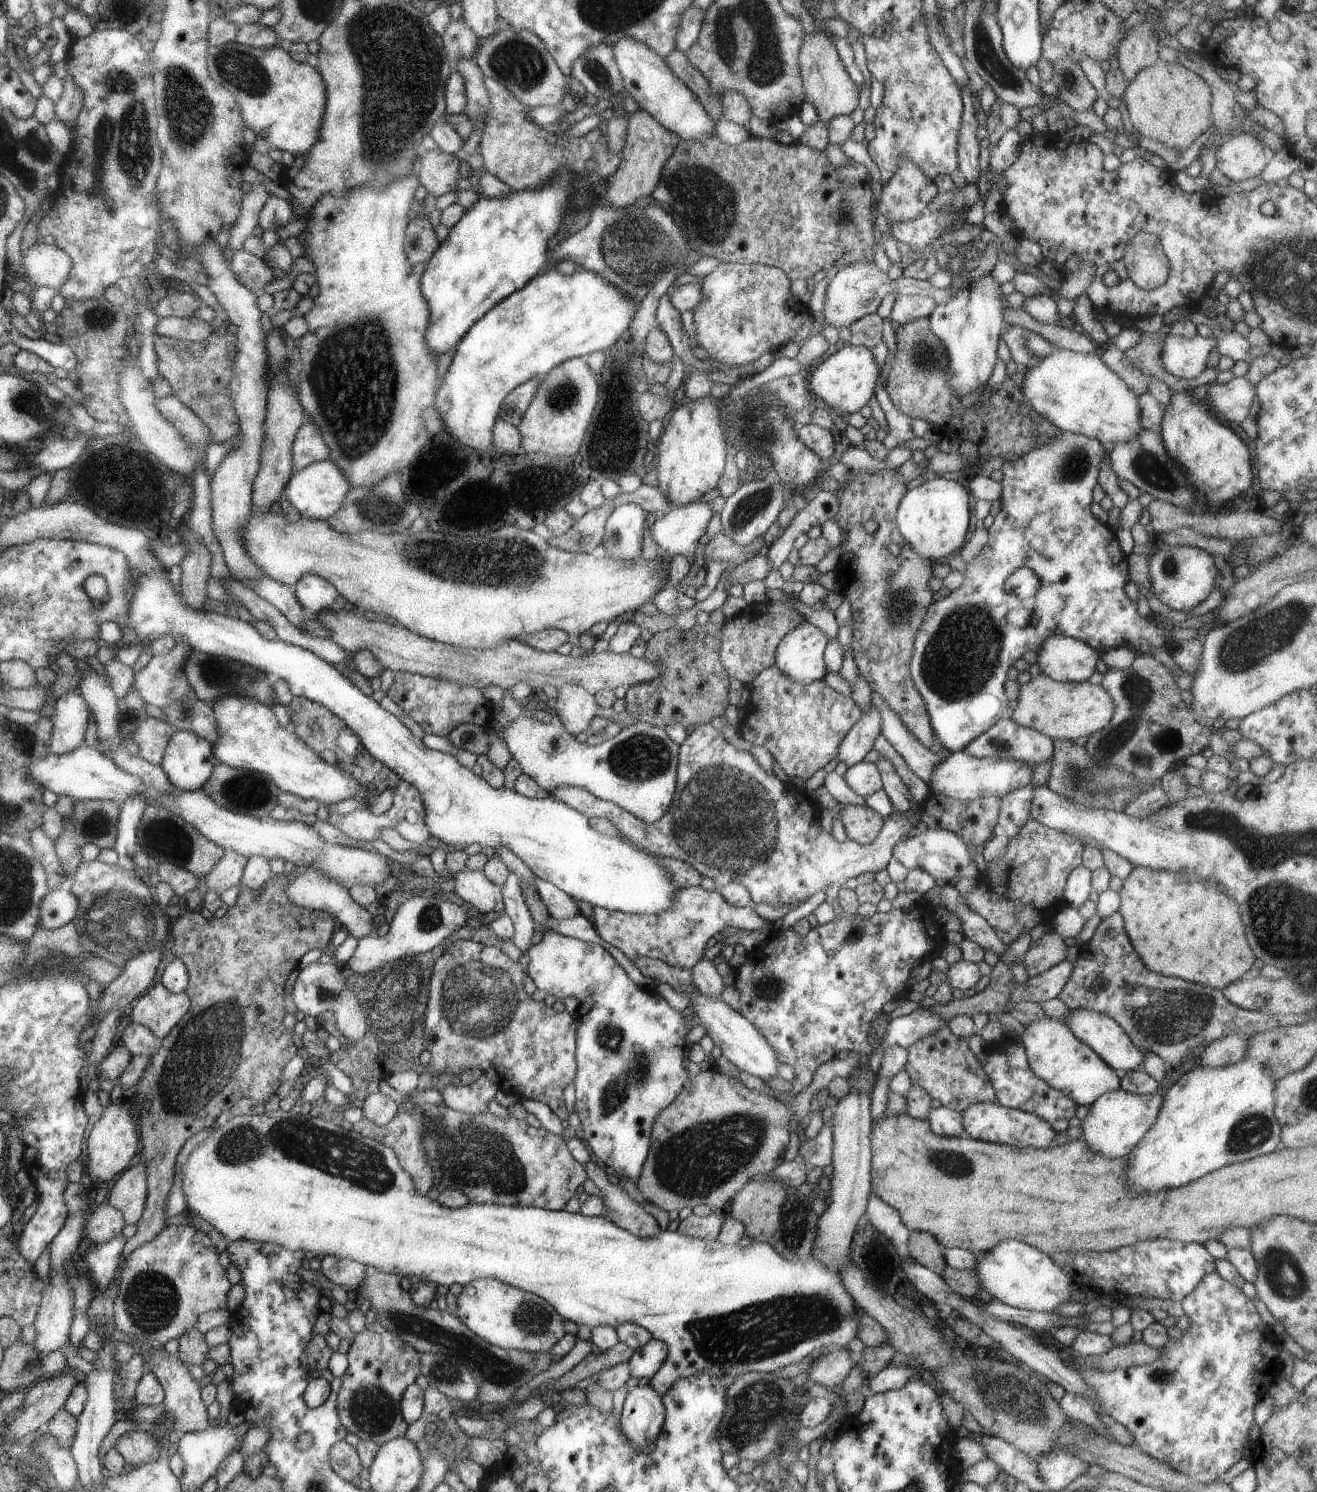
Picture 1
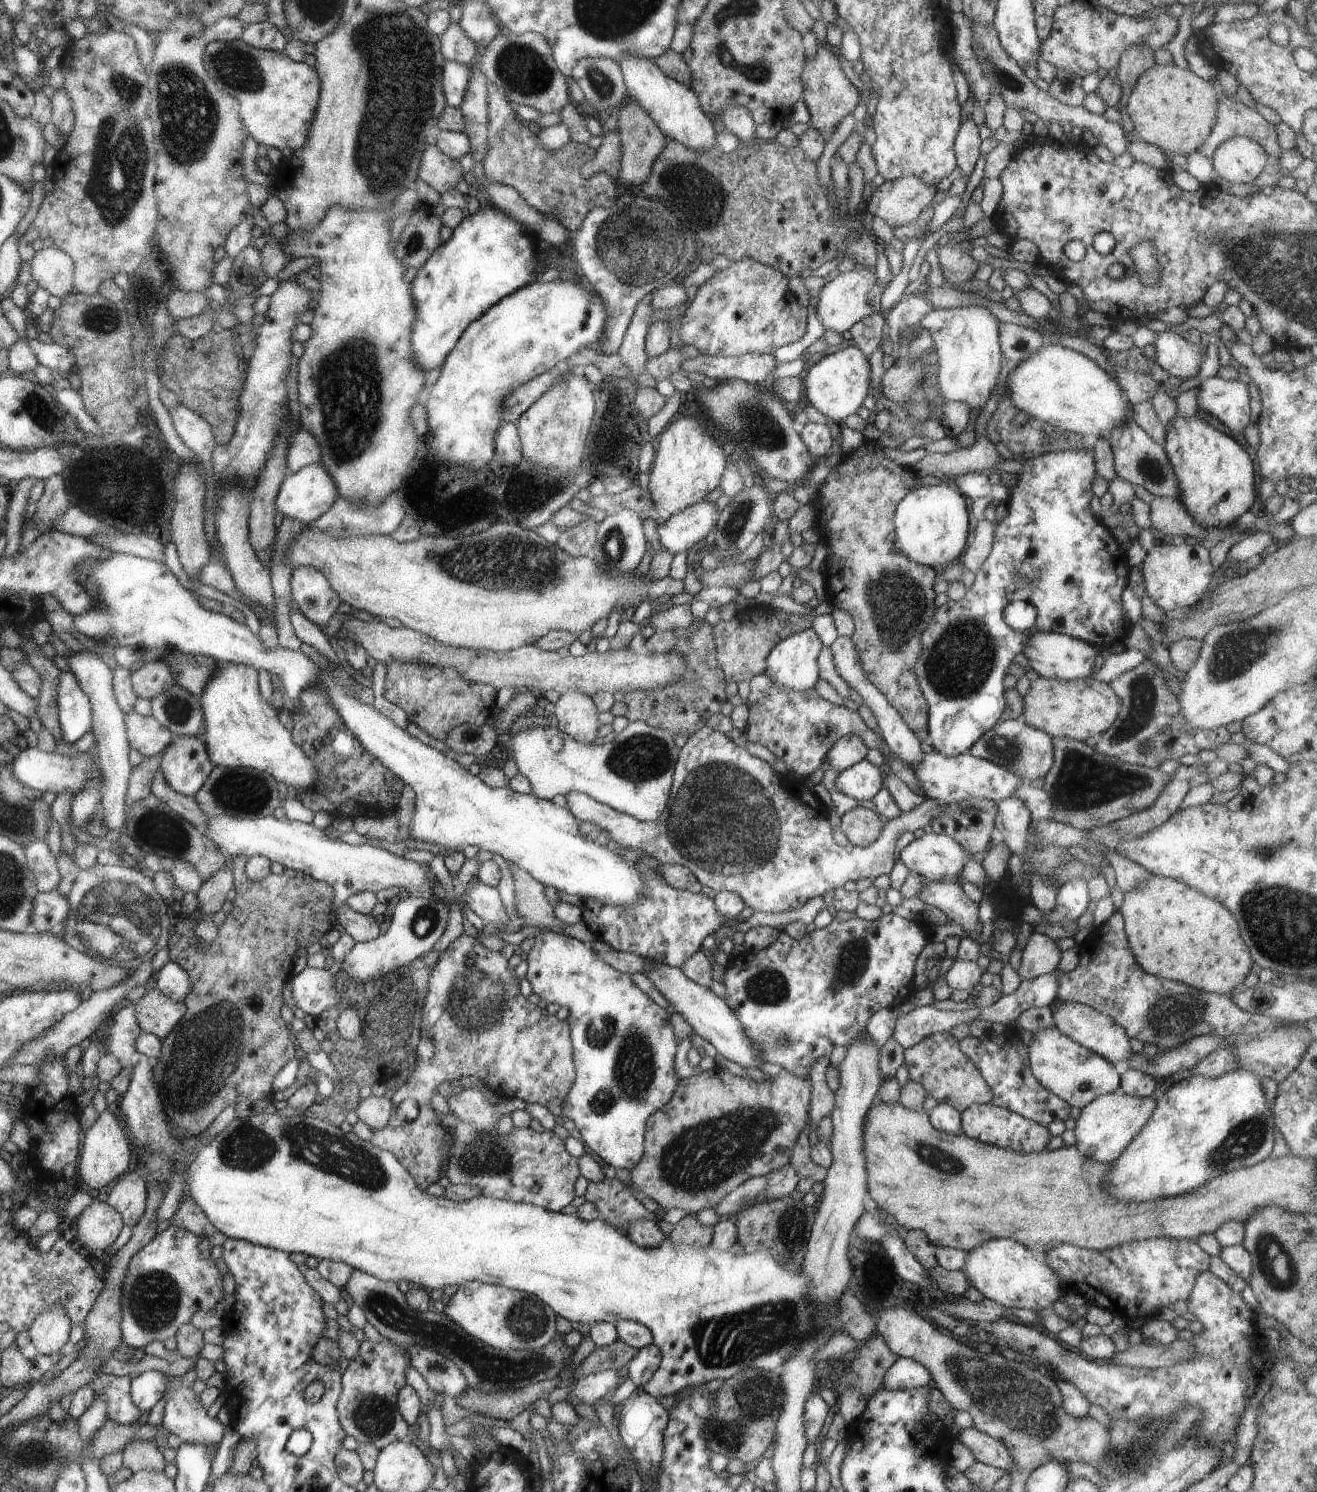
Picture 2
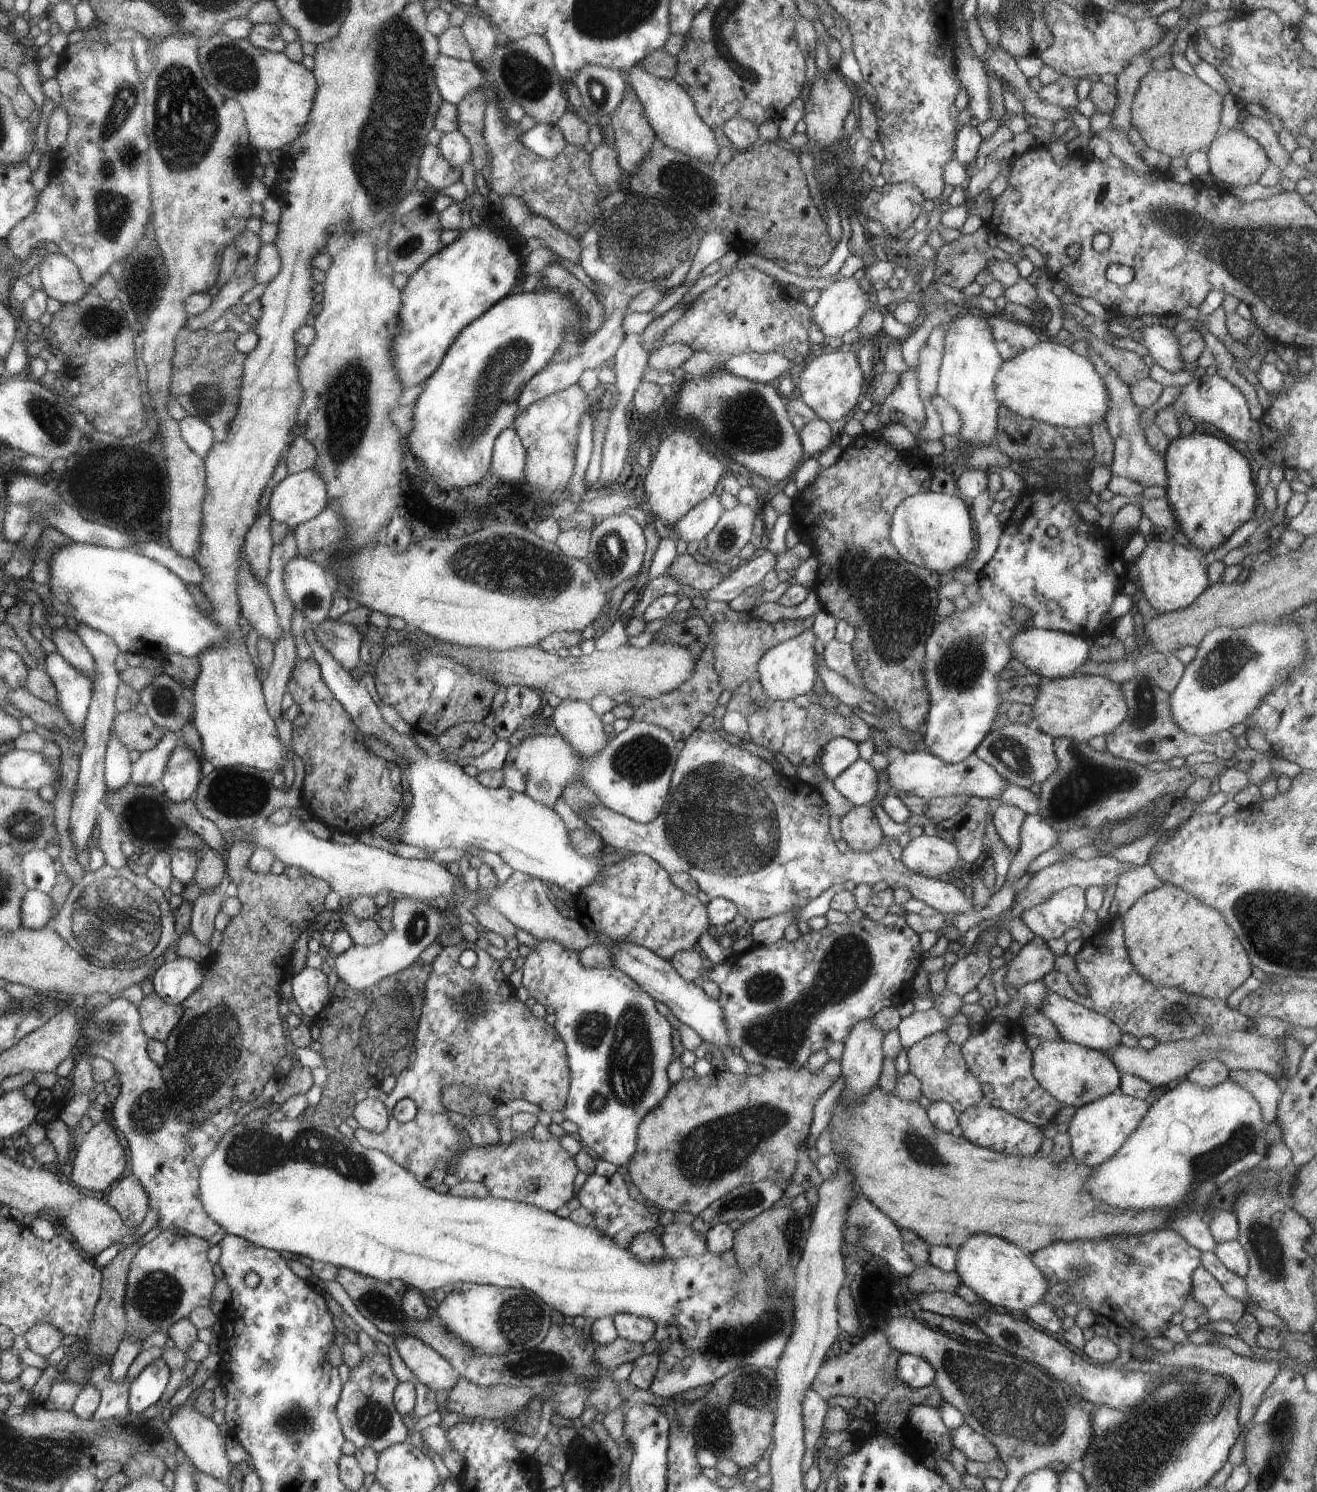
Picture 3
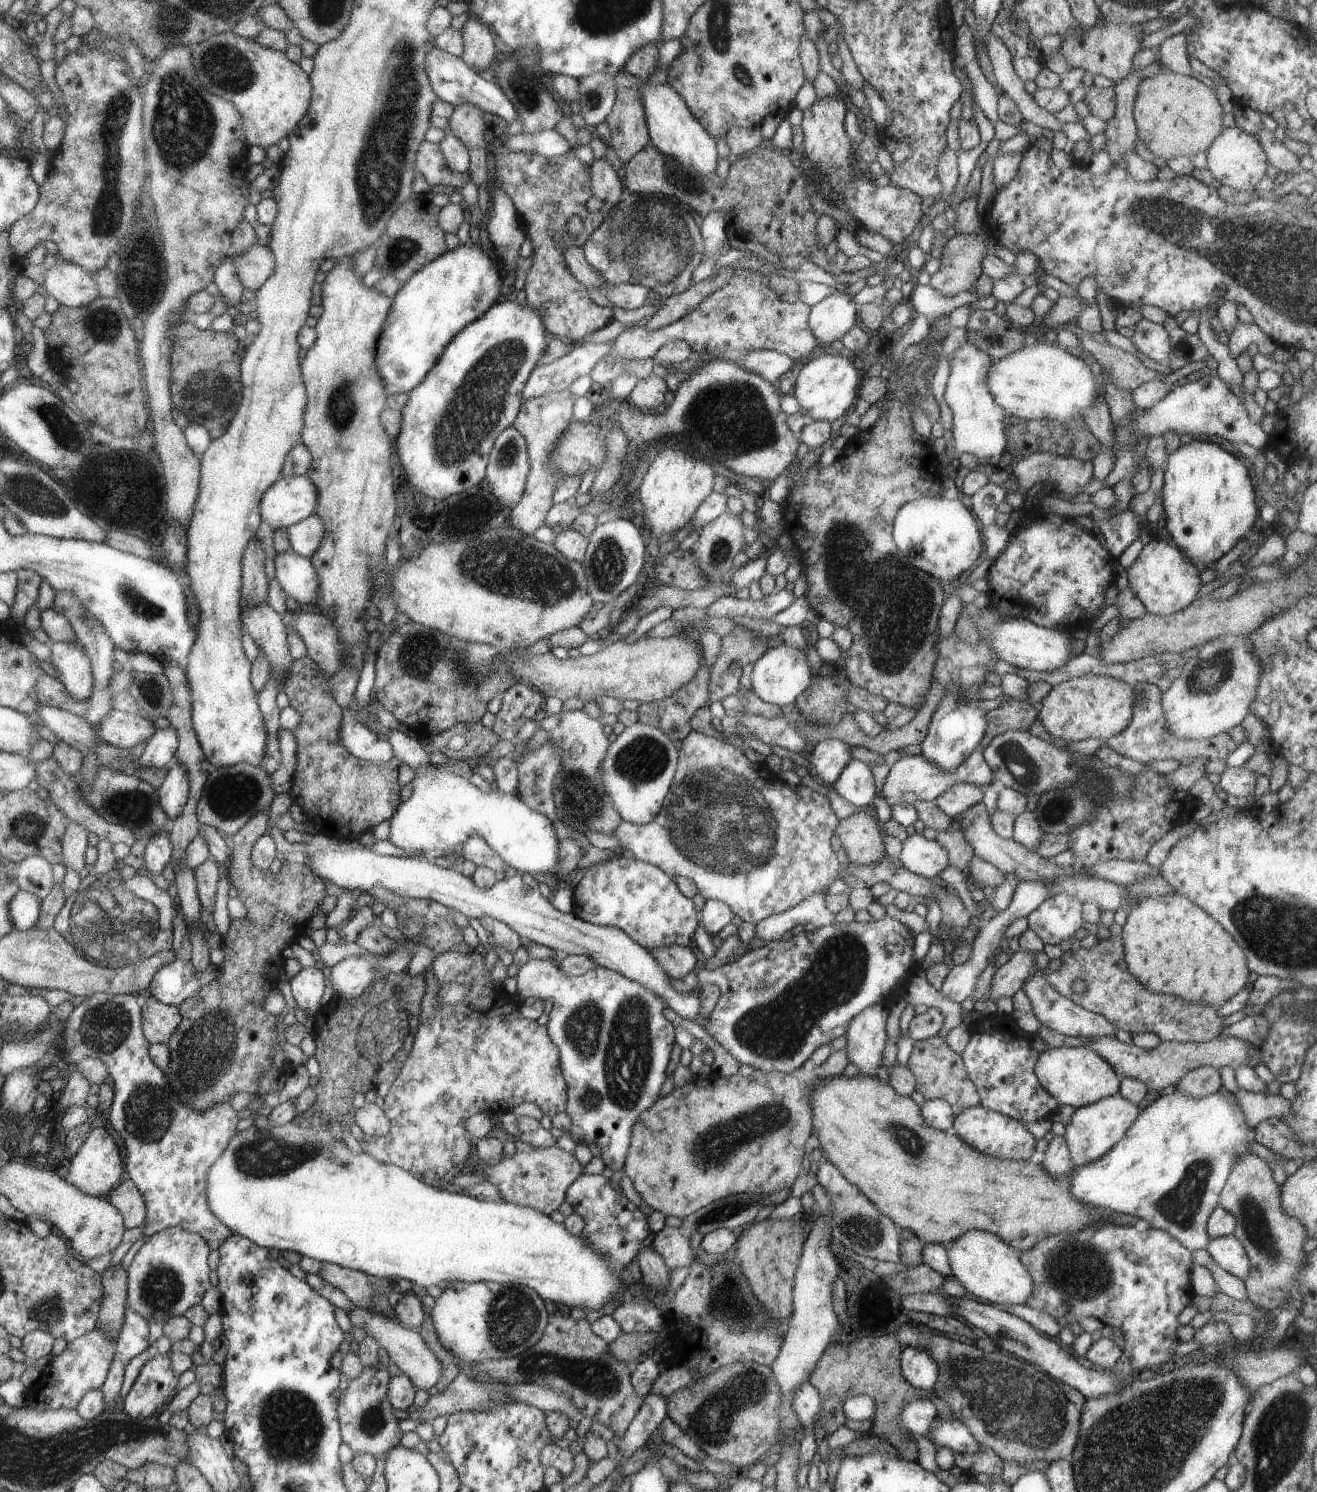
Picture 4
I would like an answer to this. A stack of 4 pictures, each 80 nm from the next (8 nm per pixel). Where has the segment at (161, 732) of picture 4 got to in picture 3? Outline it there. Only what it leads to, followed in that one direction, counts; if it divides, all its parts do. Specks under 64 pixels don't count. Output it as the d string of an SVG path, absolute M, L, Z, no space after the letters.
M166 730L150 750L144 751L131 766L131 780L139 785L158 785L169 756L180 743L179 734Z

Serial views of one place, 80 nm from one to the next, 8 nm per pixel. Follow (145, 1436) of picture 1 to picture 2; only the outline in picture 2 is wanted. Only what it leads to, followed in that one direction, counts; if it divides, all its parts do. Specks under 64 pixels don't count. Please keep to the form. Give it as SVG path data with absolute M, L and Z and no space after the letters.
M132 1441L123 1450L123 1465L132 1470L138 1471L164 1471L166 1461L162 1452L158 1451L157 1444L153 1441Z

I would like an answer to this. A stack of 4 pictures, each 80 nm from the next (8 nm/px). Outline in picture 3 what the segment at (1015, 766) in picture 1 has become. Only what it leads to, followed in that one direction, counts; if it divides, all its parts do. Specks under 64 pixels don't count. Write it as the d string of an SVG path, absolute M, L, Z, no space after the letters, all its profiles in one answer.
M892 746L889 750L892 762L887 767L886 776L891 786L891 794L916 795L926 802L938 797L969 796L986 799L998 799L1006 788L1007 782L989 764L986 764L976 753L972 753L959 763L945 763L926 751L907 753Z

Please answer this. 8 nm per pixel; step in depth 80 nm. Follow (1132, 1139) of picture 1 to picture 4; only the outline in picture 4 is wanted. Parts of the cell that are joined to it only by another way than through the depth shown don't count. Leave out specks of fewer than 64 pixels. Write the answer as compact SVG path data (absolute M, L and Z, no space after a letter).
M1119 1092L1111 1097L1077 1108L1070 1118L1070 1122L1065 1125L1065 1134L1063 1135L1074 1168L1093 1163L1112 1149L1132 1126L1140 1111L1138 1105L1126 1100Z

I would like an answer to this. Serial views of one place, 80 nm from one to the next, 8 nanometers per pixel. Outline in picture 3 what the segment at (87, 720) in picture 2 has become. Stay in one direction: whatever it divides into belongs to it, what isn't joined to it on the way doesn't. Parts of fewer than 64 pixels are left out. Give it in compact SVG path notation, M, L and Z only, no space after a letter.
M58 651L45 654L45 671L54 681L60 707L73 724L83 732L87 710L91 701L93 682L79 668L72 666Z

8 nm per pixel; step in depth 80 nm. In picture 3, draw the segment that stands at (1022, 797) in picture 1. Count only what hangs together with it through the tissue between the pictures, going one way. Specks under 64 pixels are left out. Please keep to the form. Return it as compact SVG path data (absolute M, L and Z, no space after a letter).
M1000 803L994 812L994 828L1012 854L1020 848L1019 834L1026 815L1019 808L1004 803Z

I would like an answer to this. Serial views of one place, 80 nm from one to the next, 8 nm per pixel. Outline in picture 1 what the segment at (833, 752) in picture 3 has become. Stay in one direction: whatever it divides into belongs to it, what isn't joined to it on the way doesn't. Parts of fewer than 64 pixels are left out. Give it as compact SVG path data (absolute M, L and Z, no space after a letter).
M871 700L870 710L861 716L839 744L836 760L851 767L864 759L873 750L876 737L881 733L882 716Z

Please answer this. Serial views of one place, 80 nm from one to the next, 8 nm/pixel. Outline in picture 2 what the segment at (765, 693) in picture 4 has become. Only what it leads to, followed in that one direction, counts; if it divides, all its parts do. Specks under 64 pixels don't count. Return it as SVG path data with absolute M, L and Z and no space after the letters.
M813 628L793 634L781 640L768 653L764 674L768 675L778 687L786 691L803 693L808 689L814 689L819 679L818 659L822 646L823 642Z

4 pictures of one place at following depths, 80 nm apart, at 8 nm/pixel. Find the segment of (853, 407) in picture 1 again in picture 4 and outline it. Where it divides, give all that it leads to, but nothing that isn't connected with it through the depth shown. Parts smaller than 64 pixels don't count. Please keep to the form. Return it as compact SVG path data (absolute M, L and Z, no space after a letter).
M828 350L811 361L804 361L796 371L793 396L798 401L802 415L810 415L814 421L828 421L840 418L850 412L850 406L858 401L862 372L848 358Z

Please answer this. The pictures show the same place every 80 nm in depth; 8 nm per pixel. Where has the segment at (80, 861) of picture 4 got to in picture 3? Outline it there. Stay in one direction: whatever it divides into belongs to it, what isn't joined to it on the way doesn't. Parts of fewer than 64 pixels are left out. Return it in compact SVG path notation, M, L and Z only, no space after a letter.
M78 624L77 635L90 651L95 662L95 679L93 680L93 691L91 701L83 726L83 737L85 744L83 751L79 754L79 775L75 784L75 795L69 818L69 833L77 852L86 850L89 846L90 835L94 830L95 818L102 808L103 796L107 790L105 783L105 752L110 737L111 726L117 715L115 707L115 696L119 687L119 672L116 671L114 662L121 654L119 646L107 635L90 625Z

